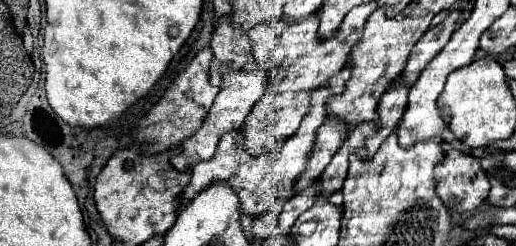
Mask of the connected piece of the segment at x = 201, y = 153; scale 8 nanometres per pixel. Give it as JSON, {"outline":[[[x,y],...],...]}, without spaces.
{"outline":[[[223,66],[223,72],[221,72],[221,92],[217,94],[205,122],[201,124],[201,128],[185,138],[181,144],[179,144],[179,154],[171,158],[171,166],[179,172],[185,172],[189,166],[201,162],[201,160],[209,160],[209,156],[213,156],[215,148],[217,148],[217,142],[219,138],[225,134],[225,132],[233,132],[233,130],[239,130],[243,126],[243,120],[247,118],[247,114],[251,112],[253,104],[263,96],[265,92],[265,72],[263,70],[255,70],[255,72],[243,72],[243,70],[229,70],[227,66]]]}

